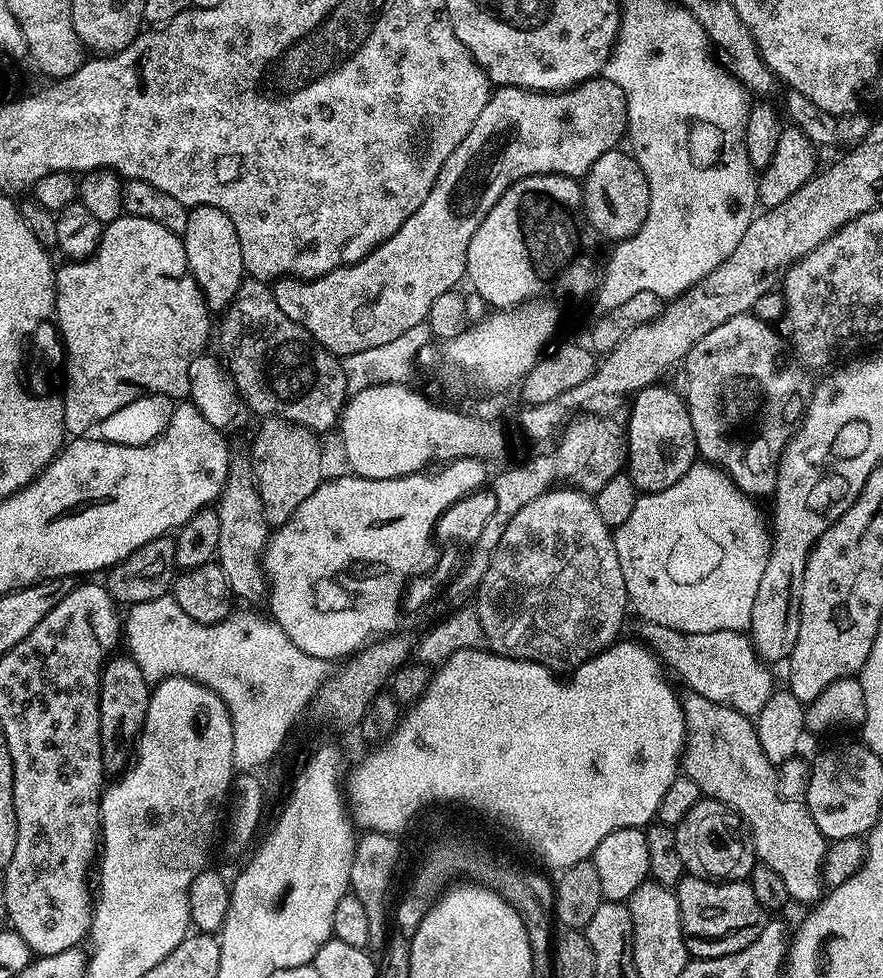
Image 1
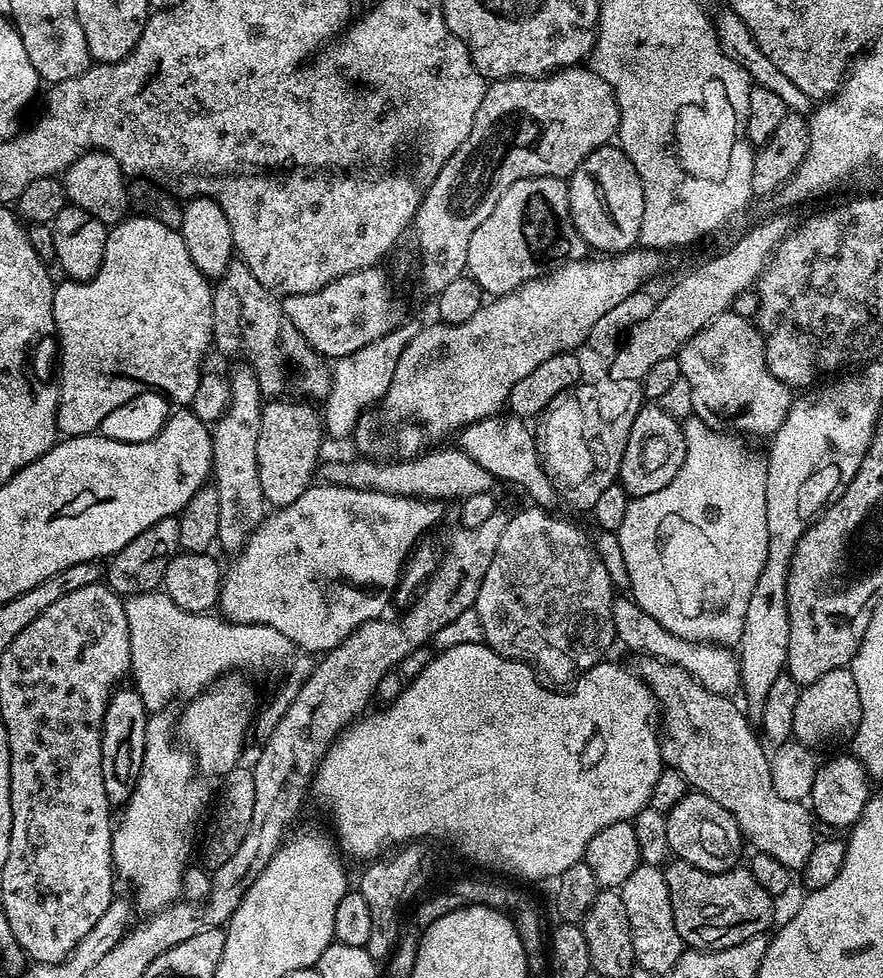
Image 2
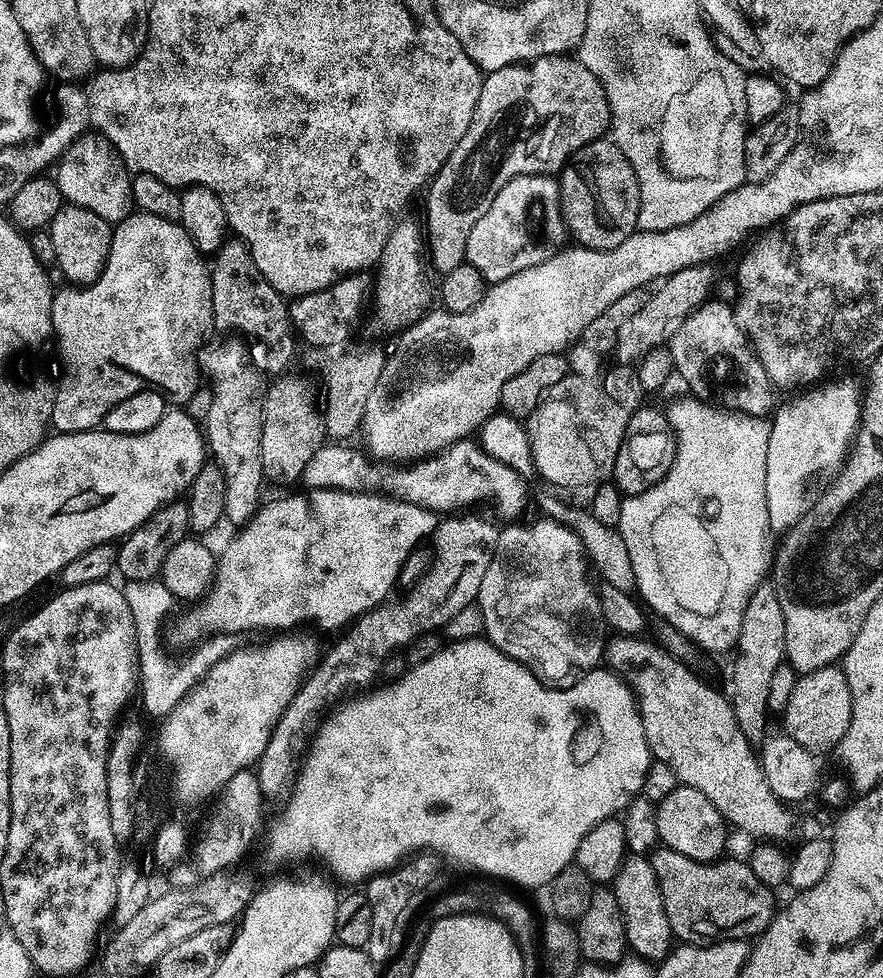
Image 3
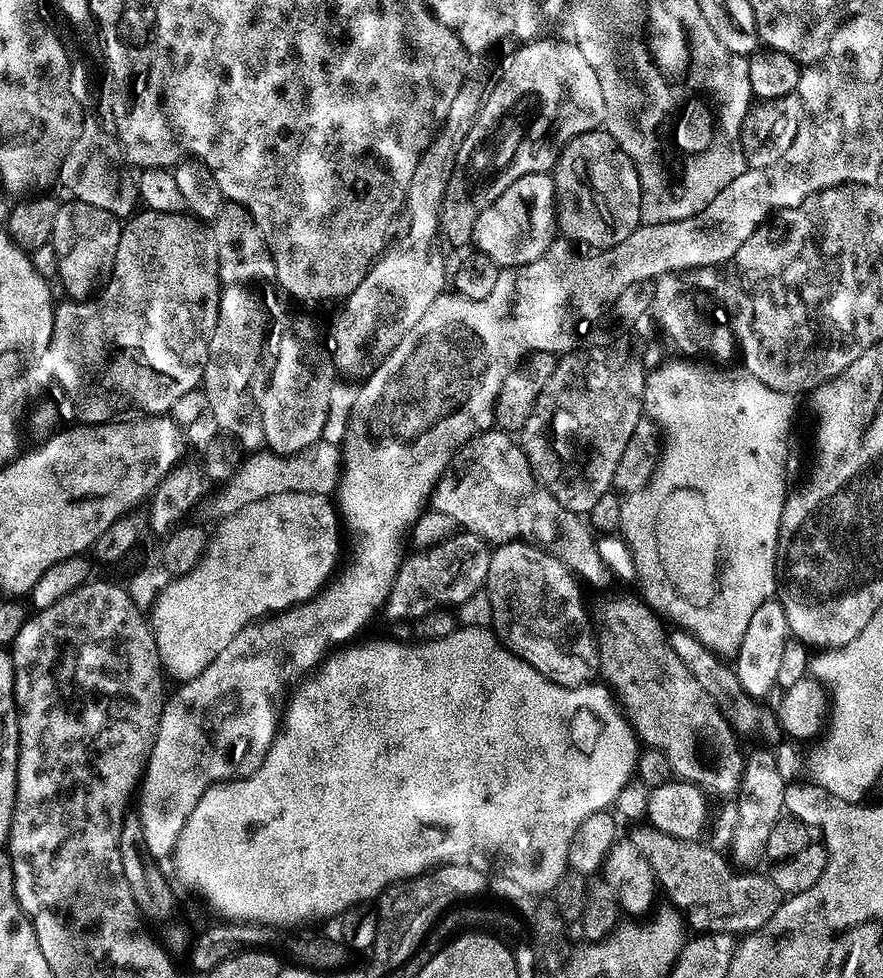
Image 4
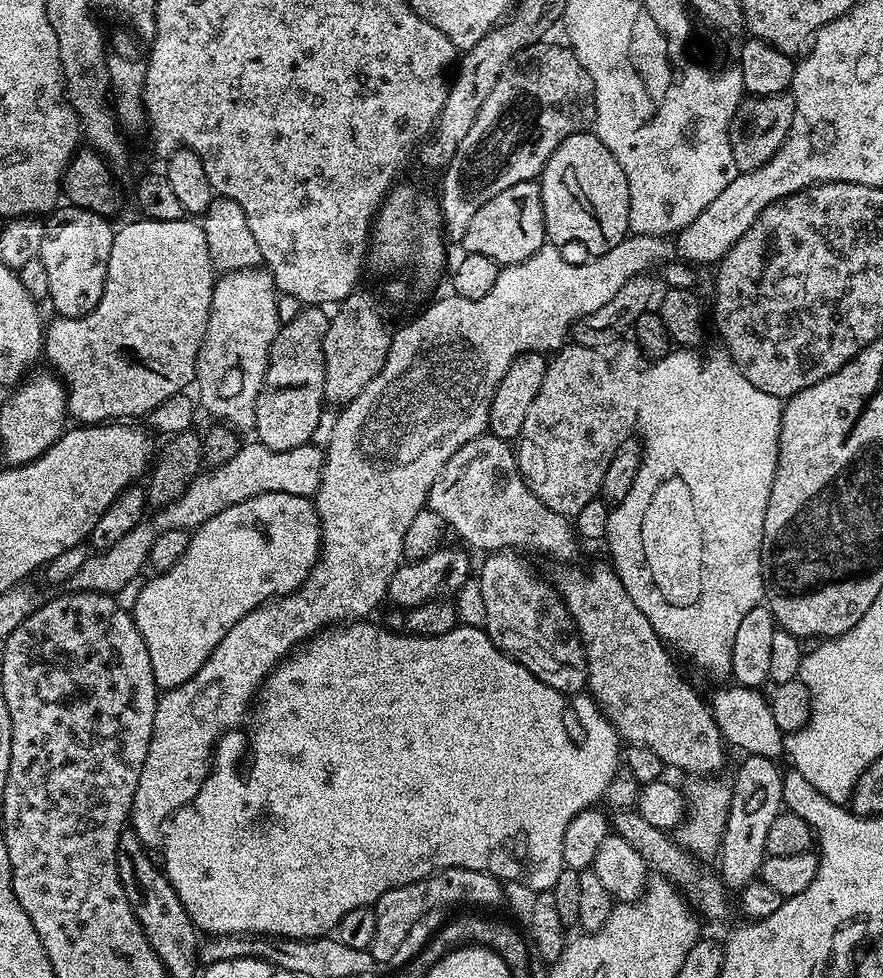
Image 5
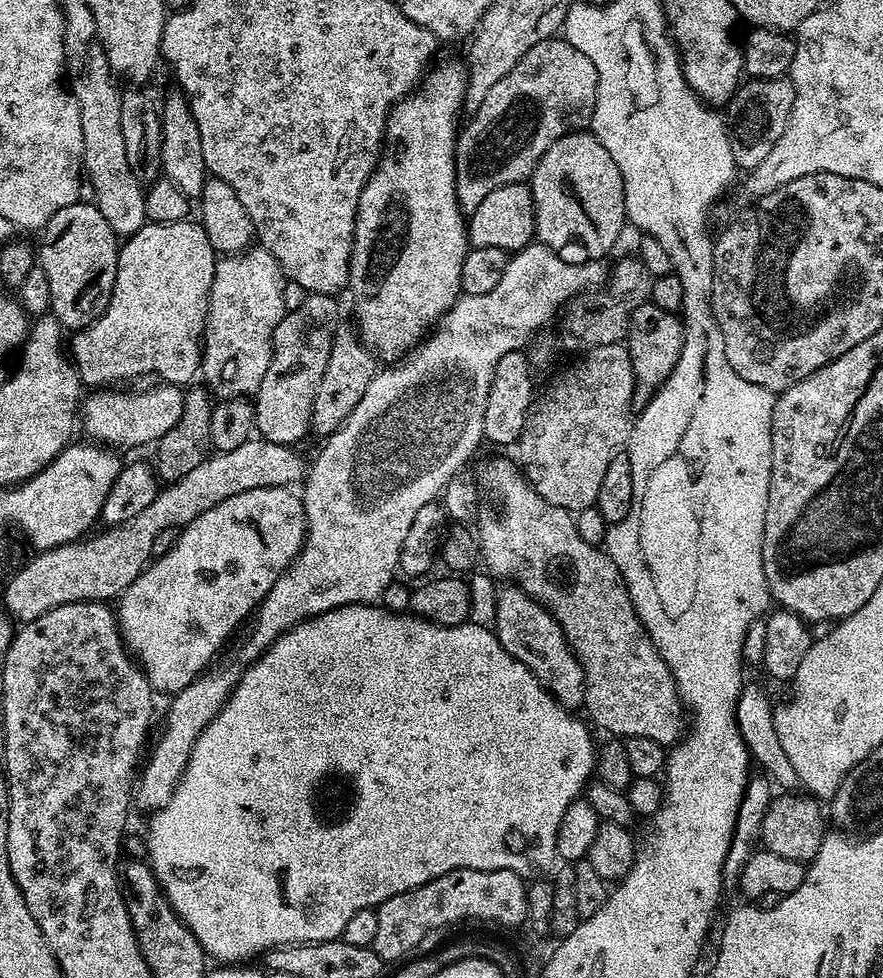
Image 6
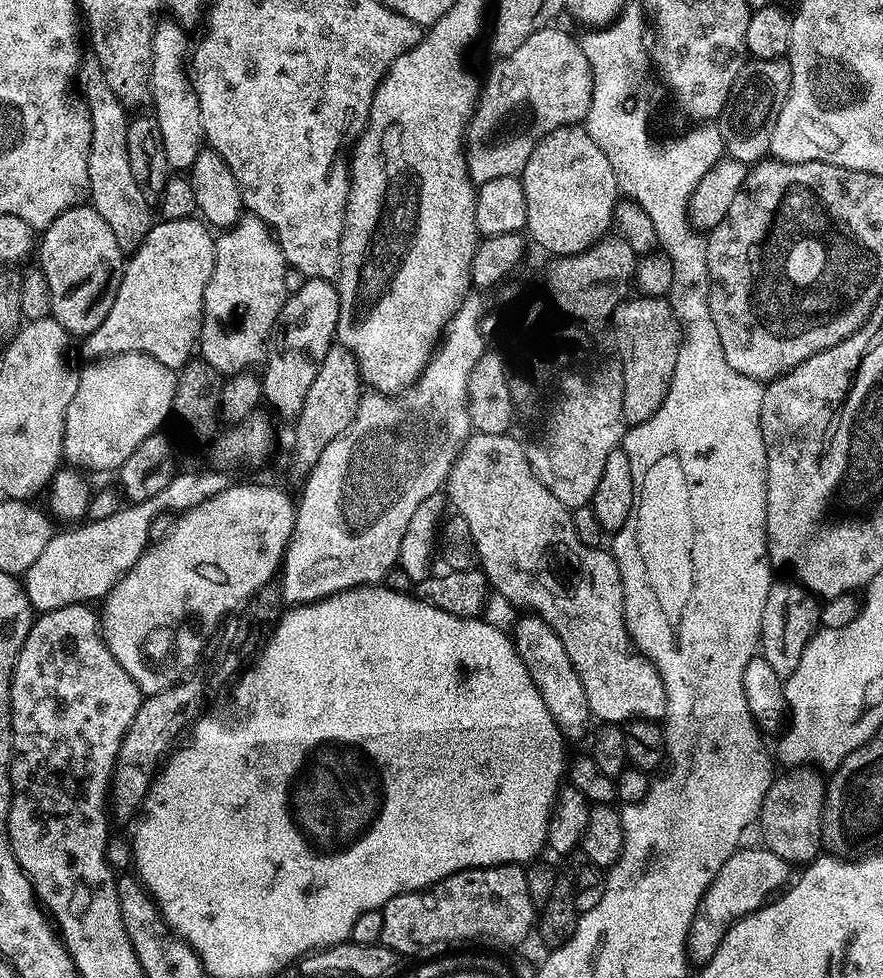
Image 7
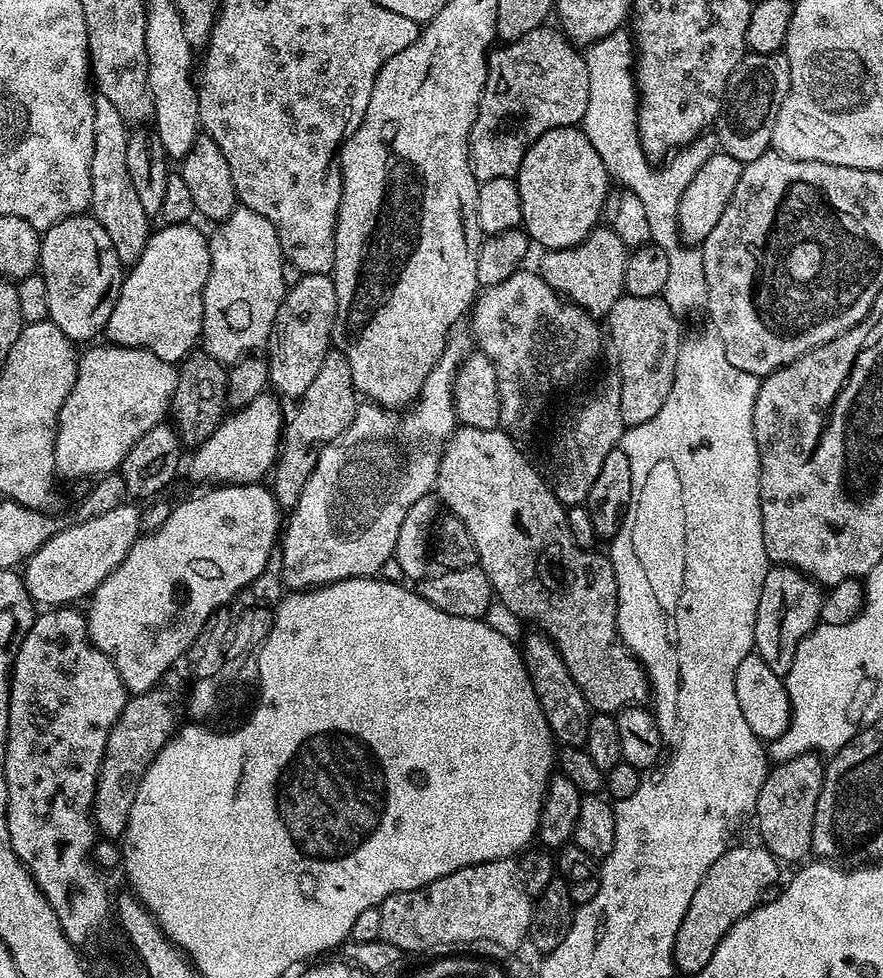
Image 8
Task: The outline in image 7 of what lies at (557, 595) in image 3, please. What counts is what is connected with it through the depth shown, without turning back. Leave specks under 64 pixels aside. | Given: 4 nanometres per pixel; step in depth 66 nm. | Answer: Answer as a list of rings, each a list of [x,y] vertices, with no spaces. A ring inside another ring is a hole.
[[[524,614],[511,625],[510,635],[518,658],[522,658],[522,666],[530,670],[530,678],[538,686],[538,694],[542,694],[542,702],[546,702],[546,710],[550,710],[554,722],[569,741],[582,739],[590,721],[586,690],[582,690],[582,678],[578,678],[578,670],[574,670],[558,634],[554,634],[541,616]]]

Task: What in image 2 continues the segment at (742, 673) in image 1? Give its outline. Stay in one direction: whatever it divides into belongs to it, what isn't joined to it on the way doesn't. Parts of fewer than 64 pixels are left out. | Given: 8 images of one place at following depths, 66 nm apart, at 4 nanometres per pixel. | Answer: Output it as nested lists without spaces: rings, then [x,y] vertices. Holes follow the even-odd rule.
[[[615,597],[612,602],[611,616],[614,618],[616,640],[626,647],[656,659],[668,661],[686,670],[698,680],[704,689],[720,695],[733,695],[740,685],[740,661],[737,653],[725,645],[700,643],[697,640],[678,638],[670,634],[656,619],[638,607],[631,597]]]

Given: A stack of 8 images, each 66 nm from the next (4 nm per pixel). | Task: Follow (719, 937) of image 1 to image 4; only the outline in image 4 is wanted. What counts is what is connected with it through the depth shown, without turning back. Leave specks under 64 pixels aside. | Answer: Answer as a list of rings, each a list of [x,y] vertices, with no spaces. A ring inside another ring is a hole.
[[[651,826],[633,827],[630,838],[634,846],[642,850],[642,858],[646,858],[650,870],[654,870],[663,899],[665,896],[673,904],[671,907],[693,933],[758,932],[780,909],[782,894],[772,879],[767,875],[759,876],[756,870],[737,870],[725,853],[724,857],[722,853],[707,848],[704,842],[670,838]]]

